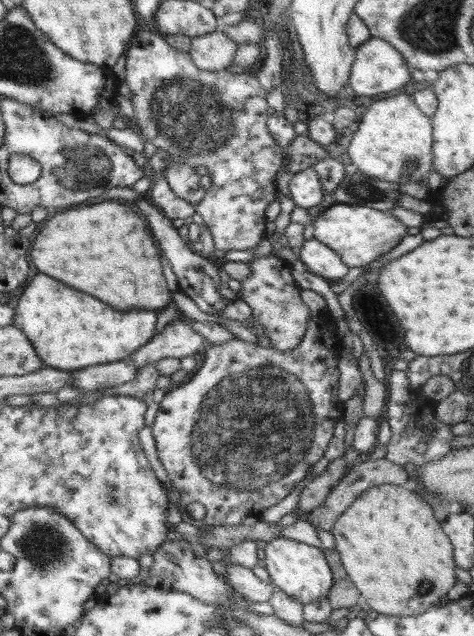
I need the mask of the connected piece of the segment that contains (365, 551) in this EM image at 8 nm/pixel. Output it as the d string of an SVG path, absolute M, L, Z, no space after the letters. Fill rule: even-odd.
M381 484L377 486L371 486L367 488L365 492L362 492L352 503L349 508L345 509L335 521L331 534L335 537L335 550L339 553L342 565L347 571L351 582L356 586L360 592L360 596L363 596L367 603L371 607L371 611L378 612L385 616L417 616L421 612L425 612L427 608L439 604L439 599L442 596L447 595L447 592L455 586L457 582L457 576L455 574L455 568L457 563L454 559L454 548L449 537L441 530L441 524L435 519L433 510L427 501L415 493L413 490L405 489L402 486L393 484Z

